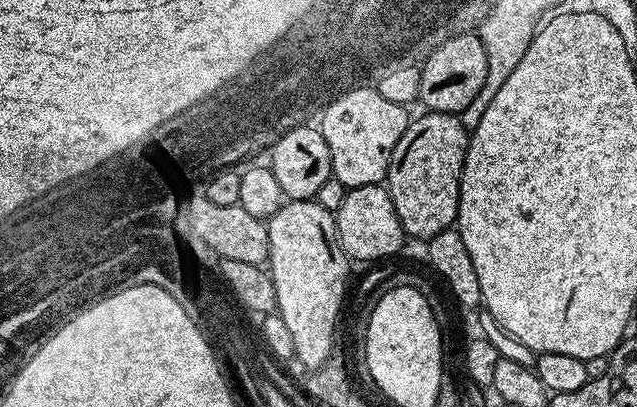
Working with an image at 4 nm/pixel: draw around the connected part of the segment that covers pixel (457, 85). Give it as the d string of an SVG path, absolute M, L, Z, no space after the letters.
M465 33L448 39L441 45L434 45L429 52L429 59L426 60L425 66L422 65L420 67L420 105L425 105L424 109L434 114L460 115L461 111L466 110L471 104L471 100L475 100L475 96L479 96L479 92L483 88L484 82L487 80L488 62L484 44L481 43L477 34Z

